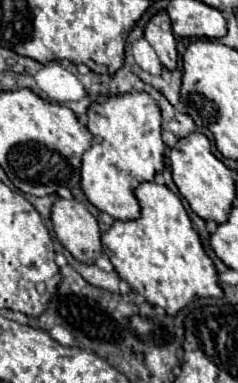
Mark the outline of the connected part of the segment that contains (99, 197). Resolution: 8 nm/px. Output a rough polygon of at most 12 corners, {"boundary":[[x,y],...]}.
{"boundary":[[147,93],[91,105],[81,189],[117,221],[163,171],[161,111]]}

